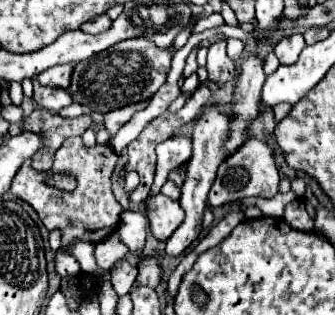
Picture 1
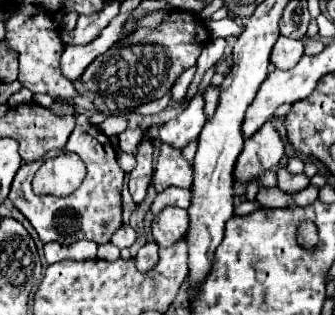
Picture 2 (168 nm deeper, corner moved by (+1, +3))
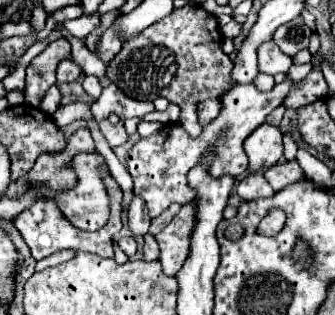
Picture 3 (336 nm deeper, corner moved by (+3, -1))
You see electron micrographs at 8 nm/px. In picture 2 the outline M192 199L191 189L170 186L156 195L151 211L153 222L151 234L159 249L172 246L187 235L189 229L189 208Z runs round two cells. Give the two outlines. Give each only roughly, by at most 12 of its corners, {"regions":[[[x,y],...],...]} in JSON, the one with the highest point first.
{"regions":[[[170,186],[156,195],[153,214],[166,206],[187,209],[191,189]],[[166,206],[153,214],[159,249],[187,235],[187,209]]]}

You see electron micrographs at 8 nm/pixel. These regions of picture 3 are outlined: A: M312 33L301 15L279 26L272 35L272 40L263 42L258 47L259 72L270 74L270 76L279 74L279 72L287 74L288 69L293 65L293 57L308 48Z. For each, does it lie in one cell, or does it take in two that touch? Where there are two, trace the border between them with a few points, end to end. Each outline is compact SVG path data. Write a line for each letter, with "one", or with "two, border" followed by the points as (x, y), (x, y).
A: two, border (272, 39), (285, 53), (292, 57)

